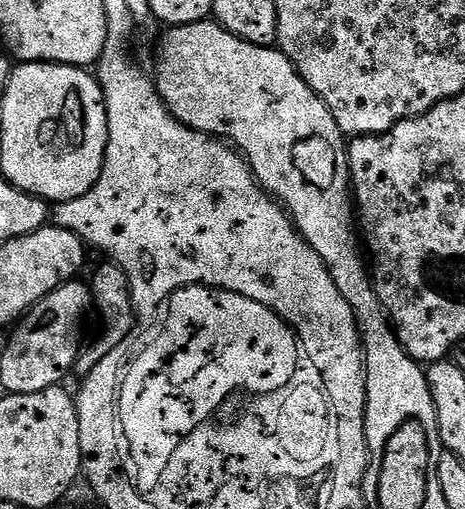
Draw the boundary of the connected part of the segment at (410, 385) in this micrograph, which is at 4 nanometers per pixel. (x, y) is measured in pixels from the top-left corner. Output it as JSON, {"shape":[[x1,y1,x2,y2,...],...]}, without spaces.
{"shape":[[216,21,171,27,165,34,166,36,163,37,162,44,158,47,158,75,156,74,156,86,159,97,161,97,166,108,172,113,172,117,176,117,185,125,185,127,190,127,193,131,199,131,205,135,213,135,215,139,223,140,227,144,233,145,241,152,246,162,250,164,250,171,254,174,259,188,265,191,271,199,281,204,286,214,293,220,293,226,296,228,296,231,302,235,302,240,304,240,304,242,307,243,307,245,314,250,323,261,325,261,326,268,330,271,332,281,336,281,336,289,340,289,344,301,348,301,348,305,354,310,354,316,358,322,358,334,365,355,366,416,364,417,364,433,366,434,366,450,370,453,371,464,381,464,384,453,386,452,386,443,405,425,405,423,411,421,424,425,424,433,428,433,428,453,432,457,437,456,439,452,443,450,443,445,438,436,436,405,432,401,432,393,428,389,426,372,423,364,406,354,406,351,402,348,402,342,400,342,397,335,395,335,391,320,388,318,386,312,382,310,382,304,379,303,376,293,374,292,372,275,368,270,368,263,364,258,363,248,360,246,360,235,356,230,356,207,352,202,352,188,350,185,348,139,347,136,342,134,340,125,336,125,336,117,332,117,328,105,324,105,324,101,320,101,320,97,316,97,316,93,312,93,310,86,302,80,300,73,292,65,292,61,288,61,288,57,274,47,252,45,248,41,244,41,240,37,228,33]]}

